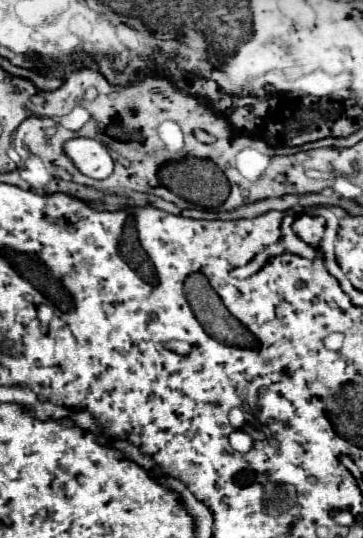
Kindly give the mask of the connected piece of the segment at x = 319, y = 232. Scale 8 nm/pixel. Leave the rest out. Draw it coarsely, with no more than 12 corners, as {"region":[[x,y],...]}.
{"region":[[300,215],[294,223],[298,235],[318,245],[324,219]]}

